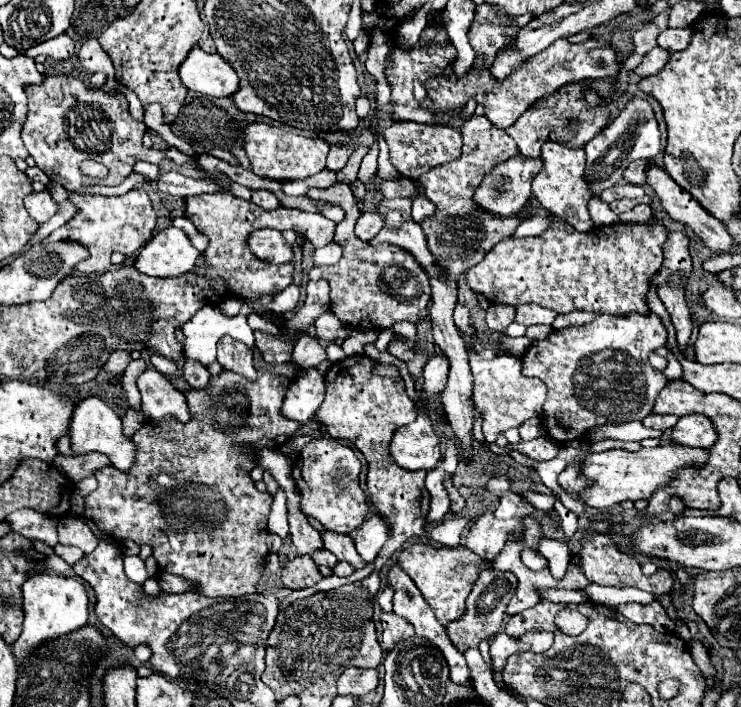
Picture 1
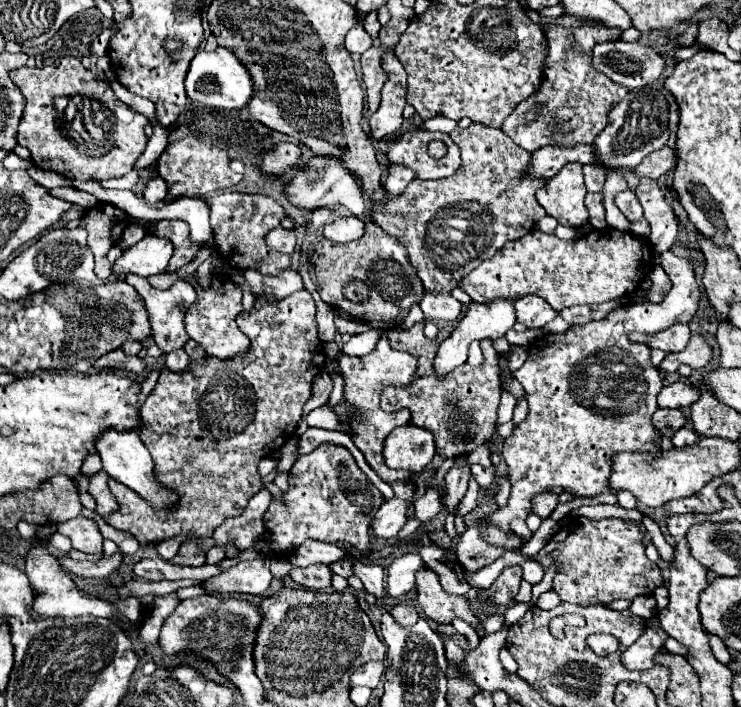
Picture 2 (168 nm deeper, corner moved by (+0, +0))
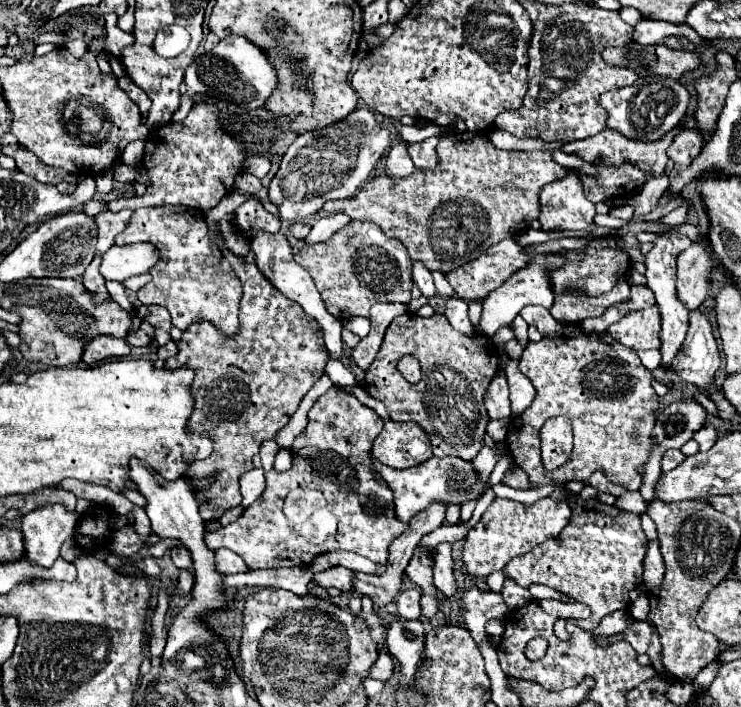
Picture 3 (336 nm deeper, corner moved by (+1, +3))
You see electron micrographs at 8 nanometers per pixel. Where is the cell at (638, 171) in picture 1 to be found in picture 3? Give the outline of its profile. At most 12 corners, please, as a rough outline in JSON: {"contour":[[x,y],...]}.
{"contour":[[697,127],[675,137],[667,155],[677,165],[689,165],[703,149]]}

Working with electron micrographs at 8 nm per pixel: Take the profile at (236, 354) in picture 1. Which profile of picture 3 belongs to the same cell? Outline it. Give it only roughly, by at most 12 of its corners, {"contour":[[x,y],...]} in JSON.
{"contour":[[137,209],[121,245],[159,251],[143,305],[237,333],[243,289],[203,213]]}

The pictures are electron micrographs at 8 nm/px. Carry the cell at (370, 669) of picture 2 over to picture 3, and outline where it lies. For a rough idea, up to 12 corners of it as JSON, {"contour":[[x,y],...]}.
{"contour":[[385,651],[371,667],[371,677],[389,681],[395,665]]}

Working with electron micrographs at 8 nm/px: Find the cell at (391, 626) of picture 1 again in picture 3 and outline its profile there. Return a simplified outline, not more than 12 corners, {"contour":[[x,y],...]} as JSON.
{"contour":[[405,589],[397,597],[401,619],[419,619],[419,591]]}

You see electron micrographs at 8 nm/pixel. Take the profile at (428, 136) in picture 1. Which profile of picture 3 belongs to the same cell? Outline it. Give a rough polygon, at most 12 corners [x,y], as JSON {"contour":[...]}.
{"contour":[[437,137],[411,143],[415,167],[435,169]]}

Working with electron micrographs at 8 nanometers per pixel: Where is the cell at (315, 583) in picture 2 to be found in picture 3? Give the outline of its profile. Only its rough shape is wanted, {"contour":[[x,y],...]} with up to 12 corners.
{"contour":[[345,567],[315,573],[321,587],[353,593],[355,573]]}

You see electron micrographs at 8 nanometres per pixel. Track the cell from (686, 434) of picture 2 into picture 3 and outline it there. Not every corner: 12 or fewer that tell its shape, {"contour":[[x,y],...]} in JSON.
{"contour":[[705,425],[693,439],[701,451],[709,451],[717,441],[717,429]]}

